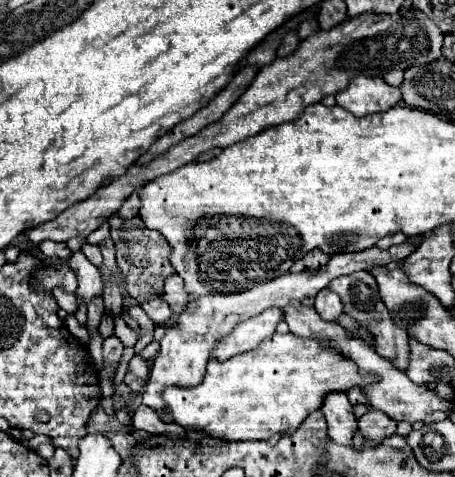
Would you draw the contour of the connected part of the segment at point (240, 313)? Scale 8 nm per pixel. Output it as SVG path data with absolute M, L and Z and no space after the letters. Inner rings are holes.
M418 237L416 241L406 241L402 245L390 247L388 251L380 251L378 247L372 247L372 249L358 251L358 253L338 253L330 259L328 265L324 265L324 269L320 267L320 269L308 271L308 273L284 273L284 275L280 275L268 283L254 285L252 289L242 291L242 293L234 293L234 295L220 295L220 293L204 295L196 301L190 301L184 309L172 311L172 317L168 319L170 325L164 327L164 337L160 339L160 351L152 363L150 379L148 379L144 393L142 393L142 403L160 411L160 409L164 409L164 401L160 397L160 391L166 385L180 385L180 387L198 385L204 379L206 363L212 355L212 349L240 321L244 321L252 315L258 315L268 307L288 307L292 301L302 301L304 297L316 297L316 293L322 291L334 277L350 275L354 271L366 271L374 265L388 265L392 259L402 261L420 245L420 241L422 241L422 237Z

